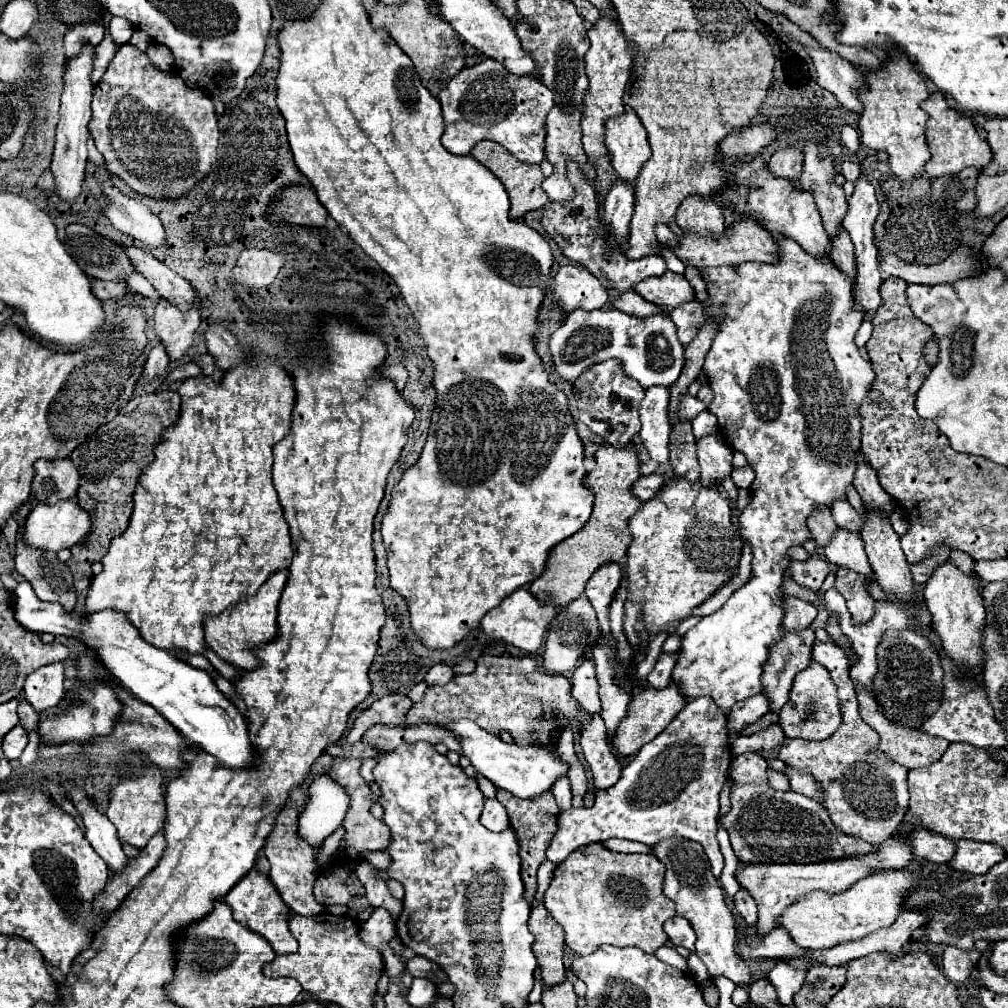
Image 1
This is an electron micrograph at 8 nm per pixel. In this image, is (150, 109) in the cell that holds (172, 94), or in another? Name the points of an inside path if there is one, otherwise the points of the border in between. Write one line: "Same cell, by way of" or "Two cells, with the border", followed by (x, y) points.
Same cell, by way of (158, 97)

